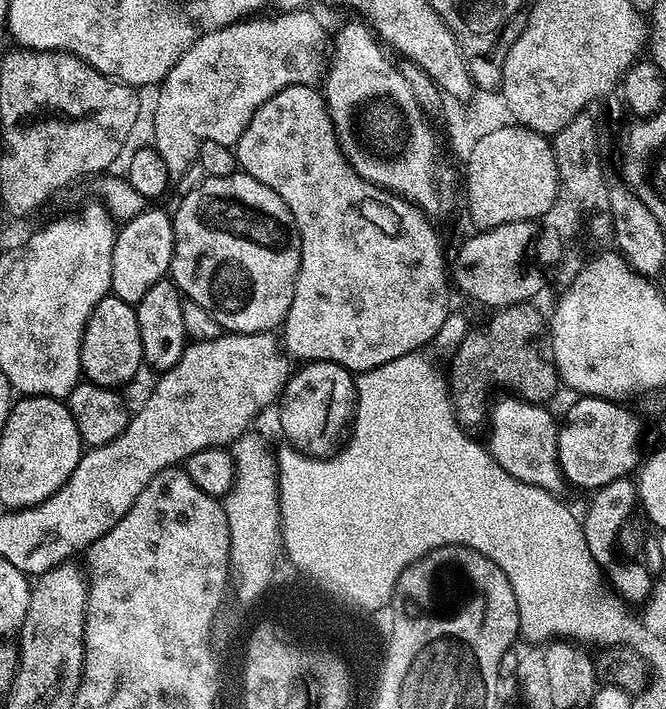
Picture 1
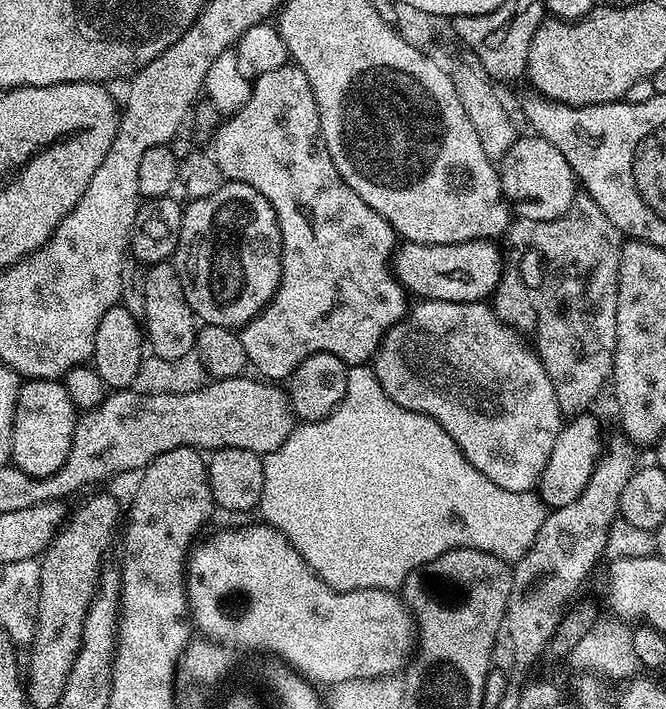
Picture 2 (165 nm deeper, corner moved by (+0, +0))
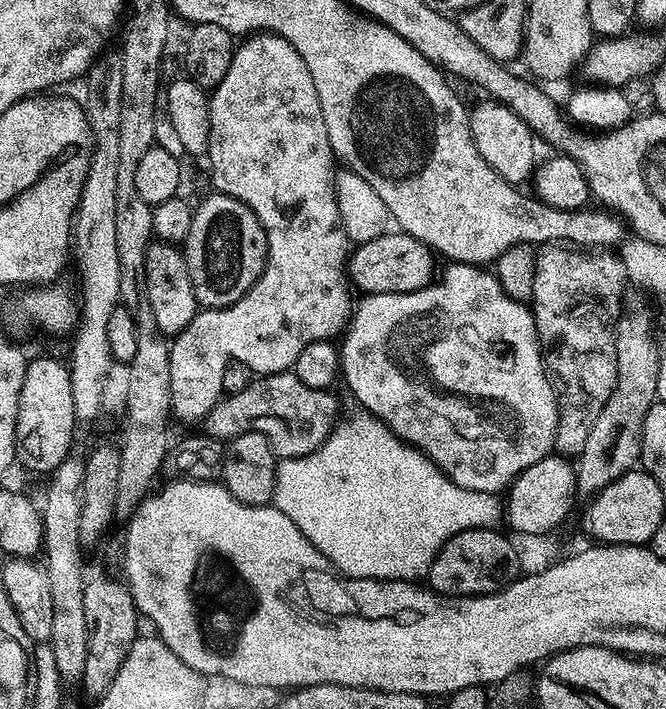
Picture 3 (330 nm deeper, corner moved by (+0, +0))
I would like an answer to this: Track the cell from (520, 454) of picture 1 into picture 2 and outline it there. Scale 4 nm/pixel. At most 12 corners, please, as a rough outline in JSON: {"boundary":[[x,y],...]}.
{"boundary":[[420,300],[382,390],[530,492],[562,417],[539,355],[487,303]]}

